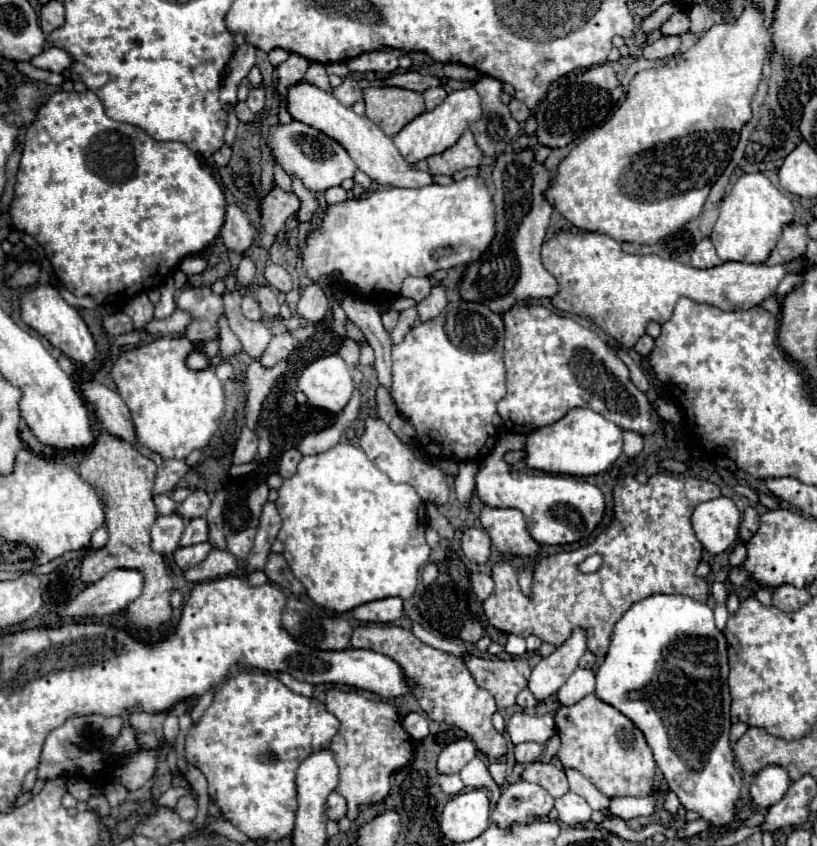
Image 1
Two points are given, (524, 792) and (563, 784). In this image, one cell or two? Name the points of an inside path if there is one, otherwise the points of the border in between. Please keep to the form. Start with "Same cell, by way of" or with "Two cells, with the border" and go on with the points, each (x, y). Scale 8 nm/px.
Two cells, with the border (519, 779), (541, 785), (541, 787), (549, 791), (554, 799)

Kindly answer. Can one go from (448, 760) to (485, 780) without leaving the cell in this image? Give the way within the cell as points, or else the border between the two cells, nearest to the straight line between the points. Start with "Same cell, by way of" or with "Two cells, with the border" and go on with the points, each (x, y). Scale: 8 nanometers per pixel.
Two cells, with the border (459, 774), (461, 769), (471, 759), (479, 755)

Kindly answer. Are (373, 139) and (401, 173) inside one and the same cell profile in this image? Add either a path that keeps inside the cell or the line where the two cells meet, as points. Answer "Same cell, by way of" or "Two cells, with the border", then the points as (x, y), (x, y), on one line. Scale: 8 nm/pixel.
Same cell, by way of (378, 165)

